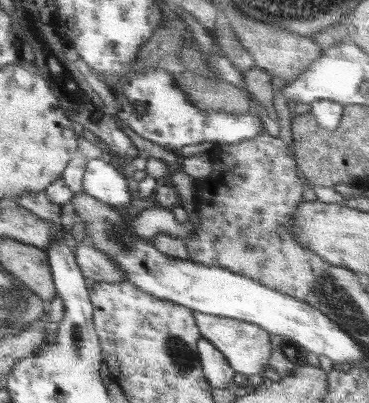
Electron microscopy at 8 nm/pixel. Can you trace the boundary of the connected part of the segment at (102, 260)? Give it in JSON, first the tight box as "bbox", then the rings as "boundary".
{"bbox":[76,242,125,282],"boundary":[[[90,242],[80,244],[76,256],[86,276],[93,278],[96,282],[125,282],[124,270],[94,244]]]}

